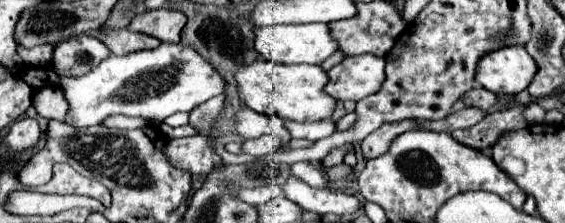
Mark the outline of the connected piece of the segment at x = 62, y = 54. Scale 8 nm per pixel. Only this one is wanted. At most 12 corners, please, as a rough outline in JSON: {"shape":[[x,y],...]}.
{"shape":[[79,37],[59,43],[53,69],[79,77],[109,57],[99,39]]}

